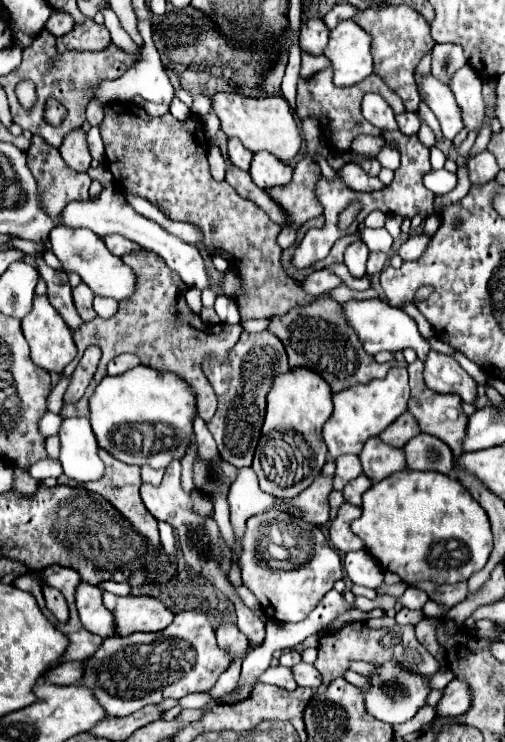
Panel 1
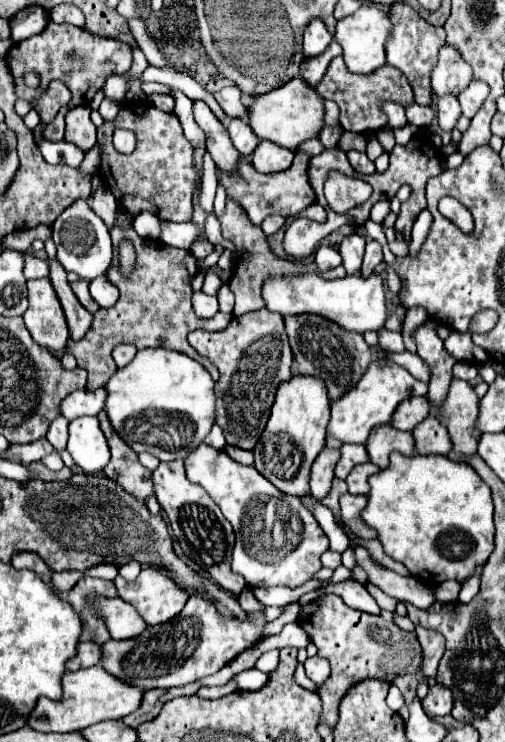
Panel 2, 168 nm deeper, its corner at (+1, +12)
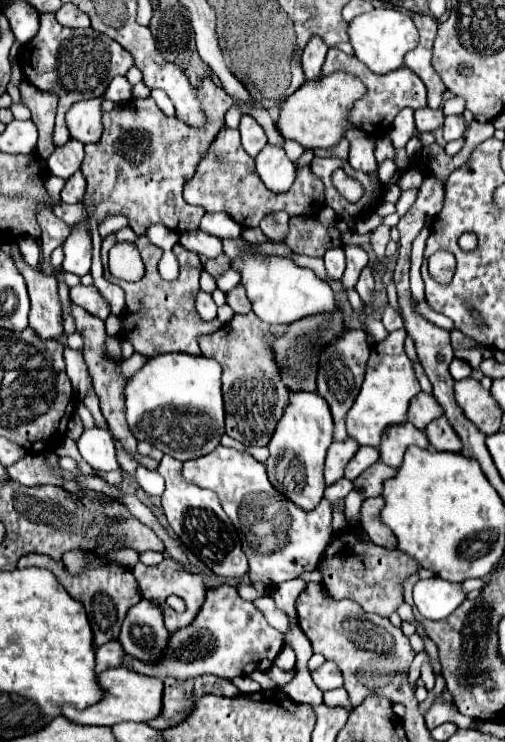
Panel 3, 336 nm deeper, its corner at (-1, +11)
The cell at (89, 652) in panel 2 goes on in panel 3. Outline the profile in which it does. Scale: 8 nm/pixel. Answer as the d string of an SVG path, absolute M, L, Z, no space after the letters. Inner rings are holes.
M109 641L101 645L97 649L97 673L103 673L113 667L121 667L123 665L121 657L125 657L125 651L119 641Z

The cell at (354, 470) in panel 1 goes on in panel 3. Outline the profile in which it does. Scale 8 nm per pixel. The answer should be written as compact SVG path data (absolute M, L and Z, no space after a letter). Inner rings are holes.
M361 447L357 451L357 455L349 461L349 465L345 467L345 477L349 481L353 481L357 475L361 475L367 467L371 467L375 461L379 461L379 451L375 447Z

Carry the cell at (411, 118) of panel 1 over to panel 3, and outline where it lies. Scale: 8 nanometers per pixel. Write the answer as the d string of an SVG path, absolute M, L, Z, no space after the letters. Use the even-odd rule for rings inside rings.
M423 107L423 109L417 109L415 111L415 125L419 131L437 131L443 127L443 111L441 109L429 109L429 107Z

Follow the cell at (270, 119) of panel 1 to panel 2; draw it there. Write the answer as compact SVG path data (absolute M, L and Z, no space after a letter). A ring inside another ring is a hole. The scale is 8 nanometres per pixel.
M293 78L291 82L283 84L283 88L275 88L263 96L253 96L247 104L247 124L255 136L289 150L295 150L309 138L317 138L319 130L323 128L323 114L323 98L315 92L315 88L303 84L301 78Z

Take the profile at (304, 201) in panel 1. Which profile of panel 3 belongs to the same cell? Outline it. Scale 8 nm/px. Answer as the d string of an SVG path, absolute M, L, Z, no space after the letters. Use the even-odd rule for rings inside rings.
M223 127L215 139L211 141L207 153L201 157L195 175L185 183L183 197L189 205L201 205L205 211L225 211L229 213L241 227L259 227L259 221L275 211L287 211L291 217L309 217L317 215L325 205L325 185L317 175L311 173L309 167L299 169L293 187L287 193L269 191L257 171L255 159L249 157L241 145L241 137L237 129Z

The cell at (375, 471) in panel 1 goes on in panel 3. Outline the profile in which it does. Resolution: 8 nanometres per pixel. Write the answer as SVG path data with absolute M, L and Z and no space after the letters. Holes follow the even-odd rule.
M401 423L401 425L389 427L383 433L383 441L381 441L381 447L379 447L381 461L387 463L389 467L399 469L401 461L403 461L403 455L405 455L405 449L409 445L429 447L427 435L421 429L417 429L415 425L411 425L411 423Z

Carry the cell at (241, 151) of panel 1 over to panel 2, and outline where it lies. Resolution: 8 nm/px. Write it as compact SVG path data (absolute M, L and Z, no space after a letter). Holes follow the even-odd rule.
M233 118L227 130L229 130L231 142L239 150L239 154L241 156L251 156L253 148L259 144L259 138L253 134L249 124L245 120L241 120L241 118Z

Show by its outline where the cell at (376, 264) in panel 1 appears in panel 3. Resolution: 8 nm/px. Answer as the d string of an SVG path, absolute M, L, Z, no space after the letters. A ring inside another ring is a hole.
M367 265L361 271L361 277L359 277L357 285L355 285L355 291L359 293L359 297L361 297L361 301L365 305L373 305L373 301L375 301L375 281L373 281L373 269L371 269L371 265Z

